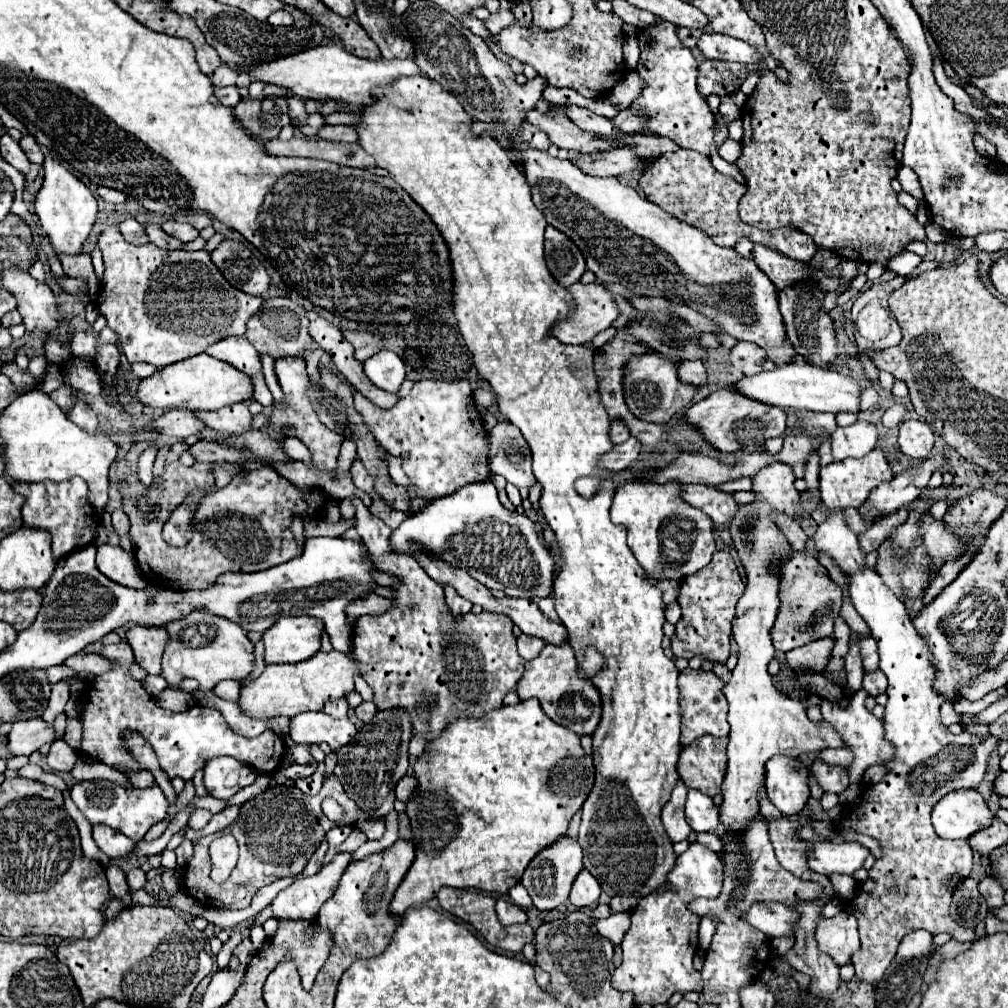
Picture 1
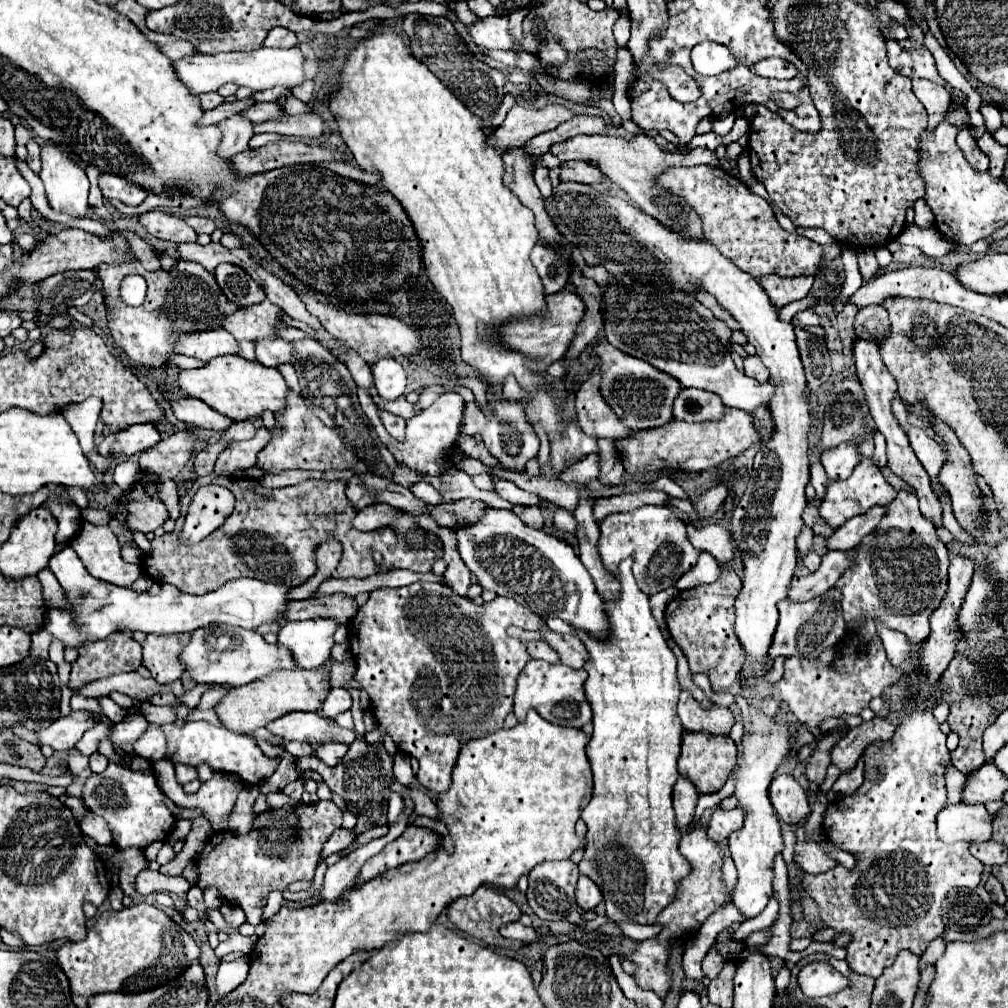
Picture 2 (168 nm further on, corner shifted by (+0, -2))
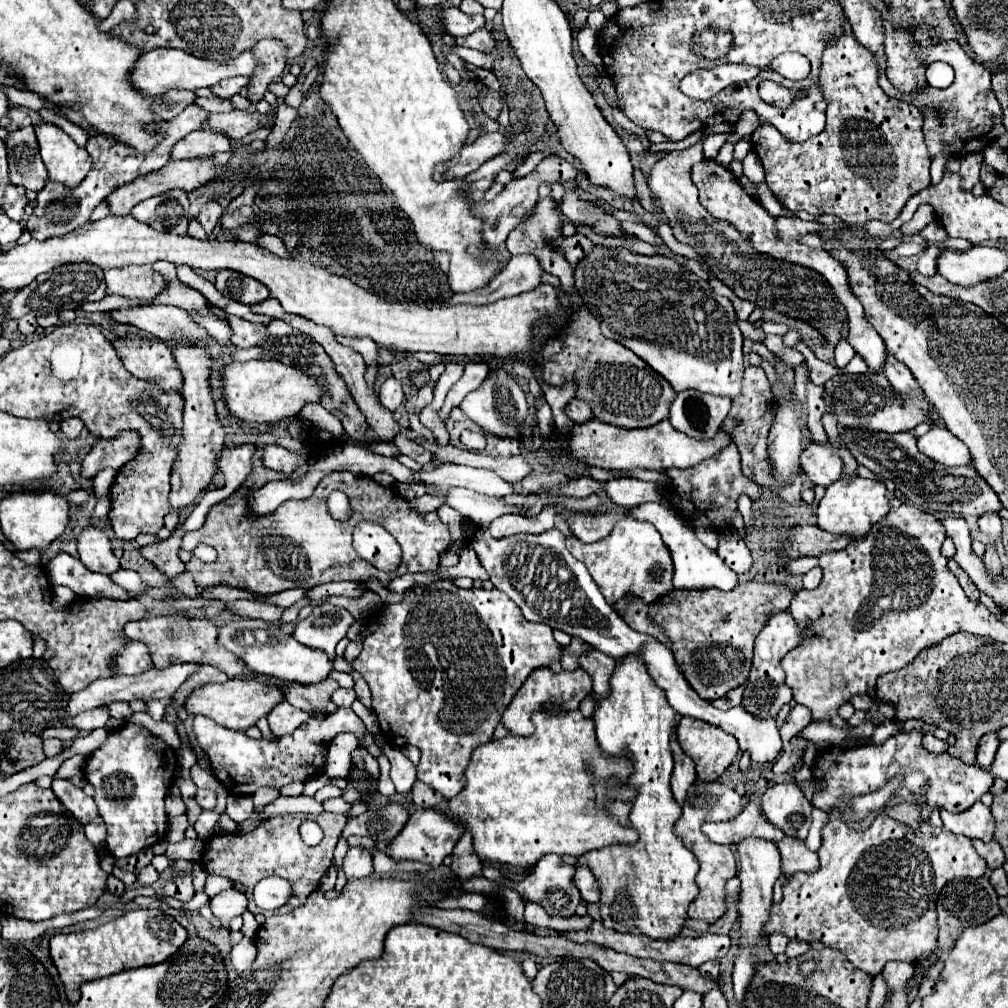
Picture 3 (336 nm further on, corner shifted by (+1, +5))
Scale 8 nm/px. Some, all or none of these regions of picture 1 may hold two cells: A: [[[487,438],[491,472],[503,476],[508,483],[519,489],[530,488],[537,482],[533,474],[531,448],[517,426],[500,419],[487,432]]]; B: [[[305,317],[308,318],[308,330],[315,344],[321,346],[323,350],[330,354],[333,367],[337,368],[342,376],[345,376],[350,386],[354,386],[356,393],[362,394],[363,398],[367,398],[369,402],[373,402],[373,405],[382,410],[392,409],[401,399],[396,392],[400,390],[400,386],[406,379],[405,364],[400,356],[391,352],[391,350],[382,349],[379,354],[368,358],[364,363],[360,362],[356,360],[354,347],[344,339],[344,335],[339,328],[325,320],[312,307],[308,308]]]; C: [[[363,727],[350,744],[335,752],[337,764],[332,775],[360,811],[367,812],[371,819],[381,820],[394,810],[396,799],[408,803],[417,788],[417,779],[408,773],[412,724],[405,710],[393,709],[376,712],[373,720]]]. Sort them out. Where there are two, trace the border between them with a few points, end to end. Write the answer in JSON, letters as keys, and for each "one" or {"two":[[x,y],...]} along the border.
{"A":"one","B":{"two":[[363,363],[363,372],[373,383],[386,391],[395,393]]},"C":{"two":[[408,774],[405,774],[395,785],[394,795],[396,798]]}}

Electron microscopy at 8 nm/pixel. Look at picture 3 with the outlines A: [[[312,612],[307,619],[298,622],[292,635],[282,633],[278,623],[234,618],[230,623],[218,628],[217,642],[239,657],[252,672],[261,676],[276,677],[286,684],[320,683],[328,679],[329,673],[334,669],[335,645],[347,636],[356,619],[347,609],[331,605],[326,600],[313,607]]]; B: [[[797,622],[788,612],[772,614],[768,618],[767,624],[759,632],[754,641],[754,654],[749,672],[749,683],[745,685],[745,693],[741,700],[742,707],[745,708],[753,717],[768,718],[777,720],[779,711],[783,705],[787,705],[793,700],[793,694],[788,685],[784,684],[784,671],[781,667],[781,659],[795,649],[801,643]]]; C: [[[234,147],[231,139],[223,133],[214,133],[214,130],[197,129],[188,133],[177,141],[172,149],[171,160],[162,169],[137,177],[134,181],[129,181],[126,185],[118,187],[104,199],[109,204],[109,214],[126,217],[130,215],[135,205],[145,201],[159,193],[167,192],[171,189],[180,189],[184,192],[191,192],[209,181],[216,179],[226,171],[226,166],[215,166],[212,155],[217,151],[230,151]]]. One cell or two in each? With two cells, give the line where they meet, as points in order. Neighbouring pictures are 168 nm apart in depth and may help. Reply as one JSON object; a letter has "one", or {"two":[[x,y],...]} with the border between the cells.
{"A":{"two":[[291,635],[308,647],[320,648],[332,660]]},"B":"one","C":{"two":[[211,156],[191,158],[171,160]]}}

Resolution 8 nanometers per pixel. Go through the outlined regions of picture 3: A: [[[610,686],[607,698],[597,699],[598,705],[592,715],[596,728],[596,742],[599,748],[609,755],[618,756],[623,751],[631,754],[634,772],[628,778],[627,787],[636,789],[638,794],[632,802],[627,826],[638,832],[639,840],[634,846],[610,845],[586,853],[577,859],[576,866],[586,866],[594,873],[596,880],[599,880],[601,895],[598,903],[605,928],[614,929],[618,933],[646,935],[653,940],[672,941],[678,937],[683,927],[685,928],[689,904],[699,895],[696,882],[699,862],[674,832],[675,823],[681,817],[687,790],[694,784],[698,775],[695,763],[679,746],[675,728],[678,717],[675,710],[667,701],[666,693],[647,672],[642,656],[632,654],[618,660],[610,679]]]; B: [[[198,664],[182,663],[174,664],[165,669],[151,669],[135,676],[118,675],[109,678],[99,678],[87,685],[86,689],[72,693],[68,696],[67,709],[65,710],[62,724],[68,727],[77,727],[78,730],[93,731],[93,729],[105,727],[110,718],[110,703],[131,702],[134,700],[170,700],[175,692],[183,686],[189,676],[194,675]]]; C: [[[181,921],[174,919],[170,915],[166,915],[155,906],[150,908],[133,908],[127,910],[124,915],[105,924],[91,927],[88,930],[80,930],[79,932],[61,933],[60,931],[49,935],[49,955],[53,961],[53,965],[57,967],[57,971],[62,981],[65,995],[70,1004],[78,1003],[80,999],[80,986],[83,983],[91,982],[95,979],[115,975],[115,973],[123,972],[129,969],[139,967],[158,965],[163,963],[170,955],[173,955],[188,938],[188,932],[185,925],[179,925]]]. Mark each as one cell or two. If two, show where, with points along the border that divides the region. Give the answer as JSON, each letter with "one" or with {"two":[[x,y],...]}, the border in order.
{"A":{"two":[[674,727],[669,737],[669,747],[673,759],[669,785],[672,795],[681,805]]},"B":{"two":[[108,707],[106,705],[97,706],[79,712],[75,716],[65,718]]},"C":"one"}

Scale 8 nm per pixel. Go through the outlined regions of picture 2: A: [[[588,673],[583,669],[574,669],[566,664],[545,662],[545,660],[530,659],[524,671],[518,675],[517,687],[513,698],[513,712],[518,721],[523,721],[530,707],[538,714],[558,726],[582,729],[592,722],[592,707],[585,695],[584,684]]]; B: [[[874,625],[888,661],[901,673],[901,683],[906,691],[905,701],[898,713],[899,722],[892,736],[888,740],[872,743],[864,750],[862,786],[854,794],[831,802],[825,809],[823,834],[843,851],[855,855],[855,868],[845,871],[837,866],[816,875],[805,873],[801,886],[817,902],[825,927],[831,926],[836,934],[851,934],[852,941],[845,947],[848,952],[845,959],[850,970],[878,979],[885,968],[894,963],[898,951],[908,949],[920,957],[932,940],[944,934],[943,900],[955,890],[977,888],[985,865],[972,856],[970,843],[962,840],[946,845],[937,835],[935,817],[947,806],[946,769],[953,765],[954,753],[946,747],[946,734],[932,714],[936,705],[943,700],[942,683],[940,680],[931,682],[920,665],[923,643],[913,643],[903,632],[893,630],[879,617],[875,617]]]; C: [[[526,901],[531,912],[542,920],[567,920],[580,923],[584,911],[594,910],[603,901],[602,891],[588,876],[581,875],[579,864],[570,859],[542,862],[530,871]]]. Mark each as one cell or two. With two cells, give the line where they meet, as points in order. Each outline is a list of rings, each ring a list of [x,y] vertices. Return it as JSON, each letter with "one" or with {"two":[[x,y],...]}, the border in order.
{"A":"one","B":"one","C":{"two":[[581,875],[575,883],[574,897],[577,905],[583,911]]}}

